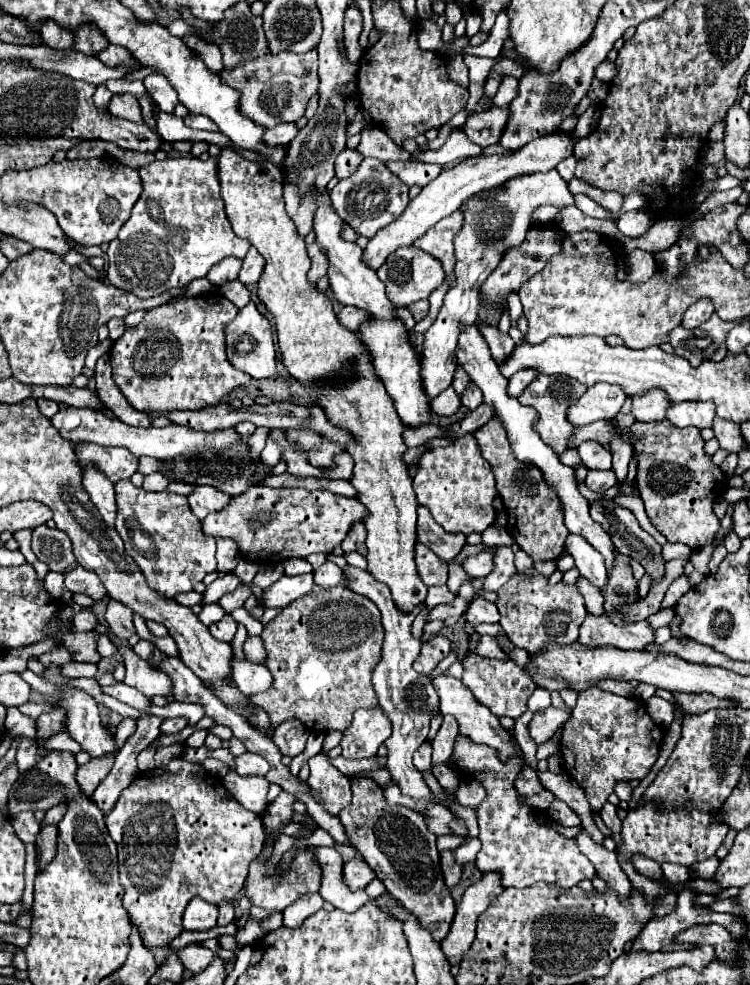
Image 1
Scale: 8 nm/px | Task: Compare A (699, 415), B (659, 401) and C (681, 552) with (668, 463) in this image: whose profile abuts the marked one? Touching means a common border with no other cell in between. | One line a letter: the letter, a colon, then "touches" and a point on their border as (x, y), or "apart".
A: touches (681, 427)
B: touches (650, 421)
C: touches (681, 542)

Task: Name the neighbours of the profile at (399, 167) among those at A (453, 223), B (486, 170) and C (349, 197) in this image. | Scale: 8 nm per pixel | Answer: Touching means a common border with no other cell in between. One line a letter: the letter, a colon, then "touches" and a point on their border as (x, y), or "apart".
A: apart
B: touches (432, 179)
C: touches (396, 175)

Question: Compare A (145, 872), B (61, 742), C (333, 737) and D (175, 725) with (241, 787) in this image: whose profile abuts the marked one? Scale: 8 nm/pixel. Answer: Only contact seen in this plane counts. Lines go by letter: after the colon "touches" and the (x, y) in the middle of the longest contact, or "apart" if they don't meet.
A: touches (238, 800)
B: apart
C: apart
D: apart

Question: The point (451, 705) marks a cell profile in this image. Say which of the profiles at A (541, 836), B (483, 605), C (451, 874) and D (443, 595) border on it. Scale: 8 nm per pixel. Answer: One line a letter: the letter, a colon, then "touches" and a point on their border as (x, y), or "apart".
A: touches (488, 746)
B: apart
C: apart
D: apart

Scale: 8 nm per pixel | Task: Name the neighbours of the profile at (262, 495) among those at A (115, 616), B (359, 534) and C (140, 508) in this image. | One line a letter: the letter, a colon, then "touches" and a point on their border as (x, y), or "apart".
A: apart
B: touches (350, 531)
C: touches (205, 532)

